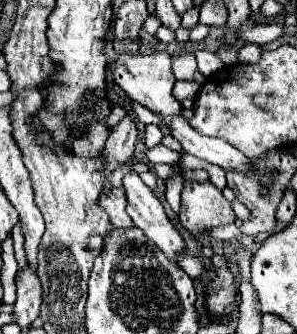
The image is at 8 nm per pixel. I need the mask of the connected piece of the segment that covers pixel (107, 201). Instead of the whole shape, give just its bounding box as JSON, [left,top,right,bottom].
[99,187,135,229]

